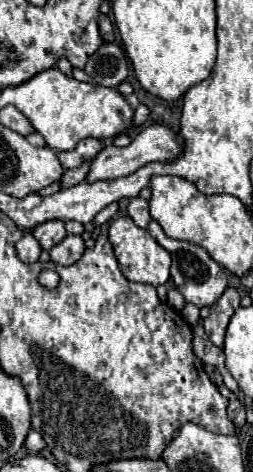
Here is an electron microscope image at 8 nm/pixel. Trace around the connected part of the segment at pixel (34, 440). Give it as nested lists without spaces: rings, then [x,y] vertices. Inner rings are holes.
[[[30,429],[30,433],[28,433],[28,437],[26,437],[26,449],[30,451],[30,453],[40,453],[42,449],[44,449],[44,439],[42,439],[42,435],[38,433],[38,431],[34,431],[34,429]]]

